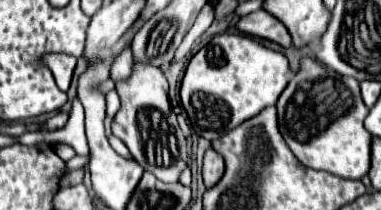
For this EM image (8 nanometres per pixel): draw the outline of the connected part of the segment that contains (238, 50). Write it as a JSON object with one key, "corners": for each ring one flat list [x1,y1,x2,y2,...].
{"corners":[[214,36,192,56,180,86,180,102,192,130,206,140,216,140,266,106,274,106,288,84,288,72,288,60,282,52,266,48,250,36]]}

